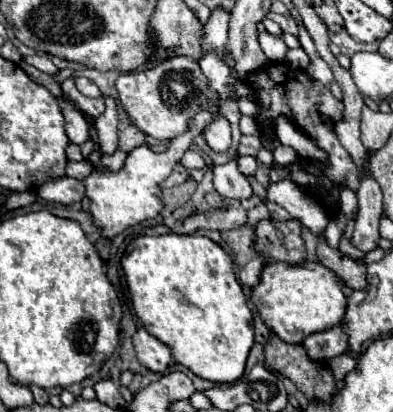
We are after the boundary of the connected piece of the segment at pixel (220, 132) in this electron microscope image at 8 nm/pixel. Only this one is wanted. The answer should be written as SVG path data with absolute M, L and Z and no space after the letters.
M212 107L212 111L216 113L214 115L214 121L204 129L204 137L206 137L206 143L214 149L214 151L226 151L230 147L230 125L226 119L222 119L218 115L218 107Z

